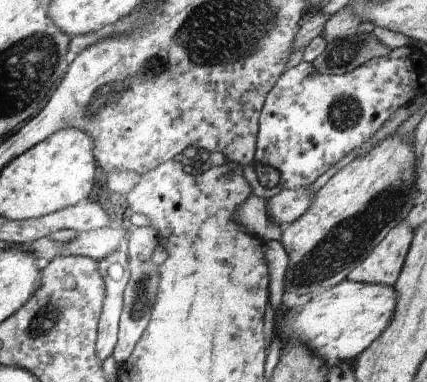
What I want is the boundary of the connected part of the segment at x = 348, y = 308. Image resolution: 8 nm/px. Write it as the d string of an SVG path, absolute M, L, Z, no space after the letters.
M344 280L299 306L294 316L287 316L288 310L280 313L276 327L283 342L302 341L315 355L333 365L346 358L356 358L384 332L392 320L396 297L392 285Z

